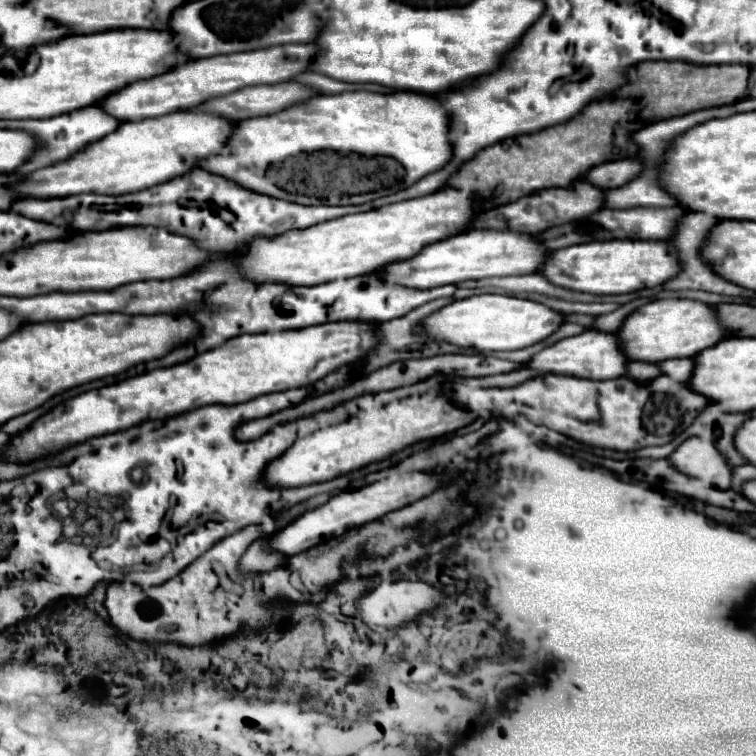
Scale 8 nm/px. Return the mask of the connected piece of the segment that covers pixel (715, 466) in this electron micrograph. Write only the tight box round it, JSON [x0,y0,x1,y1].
[668,438,732,490]

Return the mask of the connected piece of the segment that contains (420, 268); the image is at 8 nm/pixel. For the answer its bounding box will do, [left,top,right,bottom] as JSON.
[374,230,548,288]

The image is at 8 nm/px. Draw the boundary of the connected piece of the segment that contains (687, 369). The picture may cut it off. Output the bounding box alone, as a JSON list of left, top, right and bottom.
[656,358,694,380]

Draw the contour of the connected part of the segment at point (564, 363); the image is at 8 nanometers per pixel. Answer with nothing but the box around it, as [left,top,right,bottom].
[524,330,626,380]

